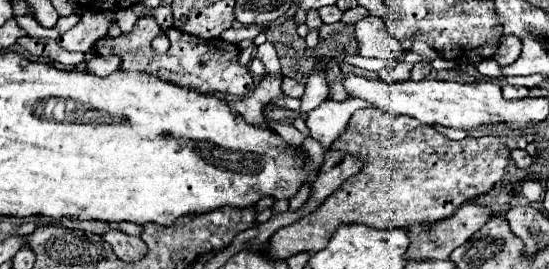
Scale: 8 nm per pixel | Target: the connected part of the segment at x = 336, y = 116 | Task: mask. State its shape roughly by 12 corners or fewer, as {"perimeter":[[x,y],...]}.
{"perimeter":[[327,100],[305,118],[311,138],[325,148],[343,134],[351,114],[371,104]]}

